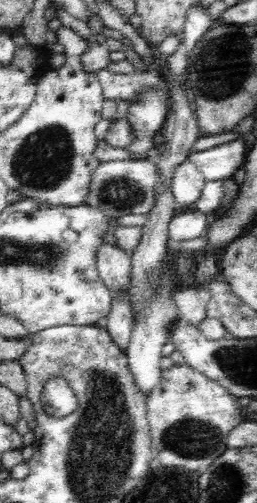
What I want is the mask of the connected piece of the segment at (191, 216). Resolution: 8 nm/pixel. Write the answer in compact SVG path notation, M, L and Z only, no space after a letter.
M193 209L177 213L168 226L170 241L180 244L183 241L206 237L210 221L211 217Z

